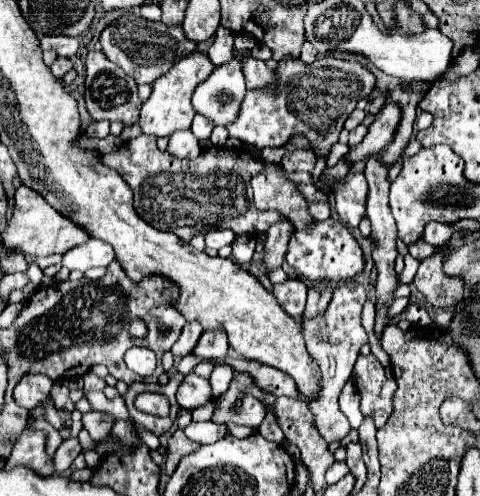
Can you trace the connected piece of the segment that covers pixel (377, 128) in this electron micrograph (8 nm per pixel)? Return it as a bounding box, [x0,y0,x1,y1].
[348,100,400,164]

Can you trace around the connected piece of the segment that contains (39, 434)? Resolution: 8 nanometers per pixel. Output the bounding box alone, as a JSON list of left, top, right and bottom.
[6,426,54,476]

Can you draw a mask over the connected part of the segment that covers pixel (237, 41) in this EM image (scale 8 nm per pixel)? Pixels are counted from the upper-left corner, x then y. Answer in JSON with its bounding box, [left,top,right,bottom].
[234,32,256,50]

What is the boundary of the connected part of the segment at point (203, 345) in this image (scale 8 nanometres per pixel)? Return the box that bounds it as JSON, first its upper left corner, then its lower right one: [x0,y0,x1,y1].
[192,330,228,360]

